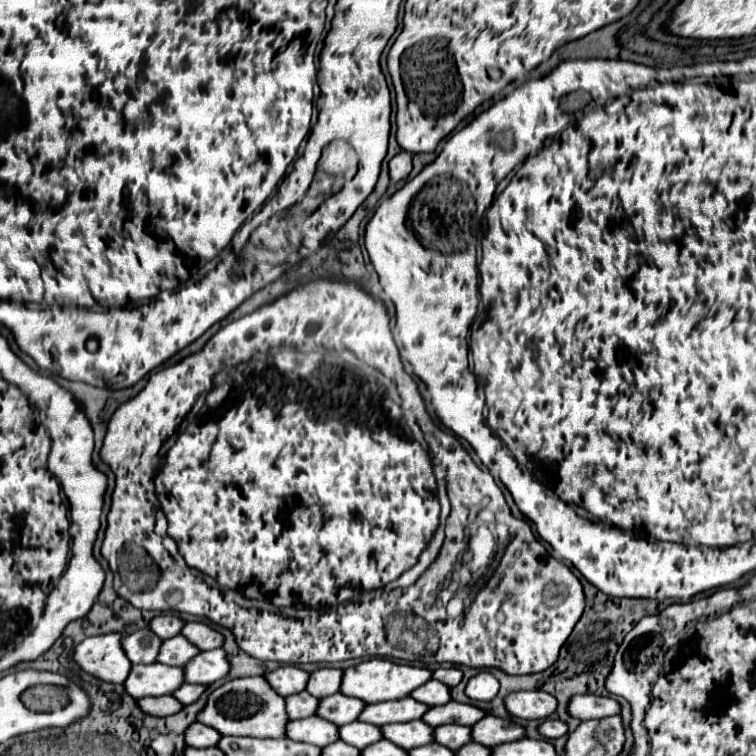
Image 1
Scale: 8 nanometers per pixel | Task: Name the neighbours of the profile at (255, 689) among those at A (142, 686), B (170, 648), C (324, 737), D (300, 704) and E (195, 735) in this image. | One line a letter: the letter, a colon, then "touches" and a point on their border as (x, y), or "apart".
A: apart
B: apart
C: touches (283, 728)
D: touches (285, 709)
E: touches (209, 726)

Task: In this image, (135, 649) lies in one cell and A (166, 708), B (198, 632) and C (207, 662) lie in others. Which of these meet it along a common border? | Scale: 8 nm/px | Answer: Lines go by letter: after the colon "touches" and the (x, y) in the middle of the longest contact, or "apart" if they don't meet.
A: apart
B: apart
C: apart

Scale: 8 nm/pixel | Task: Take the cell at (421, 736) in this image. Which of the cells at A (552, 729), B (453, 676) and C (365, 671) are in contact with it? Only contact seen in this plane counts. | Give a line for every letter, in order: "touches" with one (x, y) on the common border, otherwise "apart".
A: apart
B: apart
C: apart

